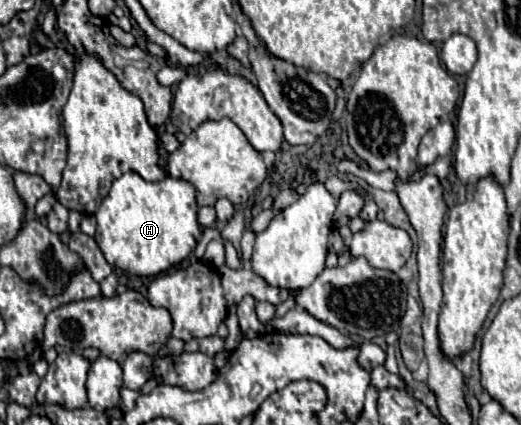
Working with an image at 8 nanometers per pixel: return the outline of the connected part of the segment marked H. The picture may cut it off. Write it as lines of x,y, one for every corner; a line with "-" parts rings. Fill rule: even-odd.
135,172
117,178
95,212
99,244
105,260
111,266
137,276
155,276
185,260
197,246
201,226
197,222
195,186
177,178
147,182

